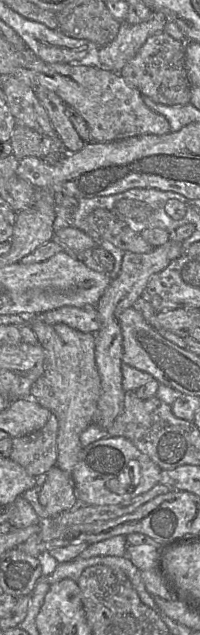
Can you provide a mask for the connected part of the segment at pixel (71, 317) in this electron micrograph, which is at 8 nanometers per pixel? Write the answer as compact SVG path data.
M63 306L42 314L37 318L47 324L65 324L83 333L96 335L100 328L100 319L97 307L73 307Z

